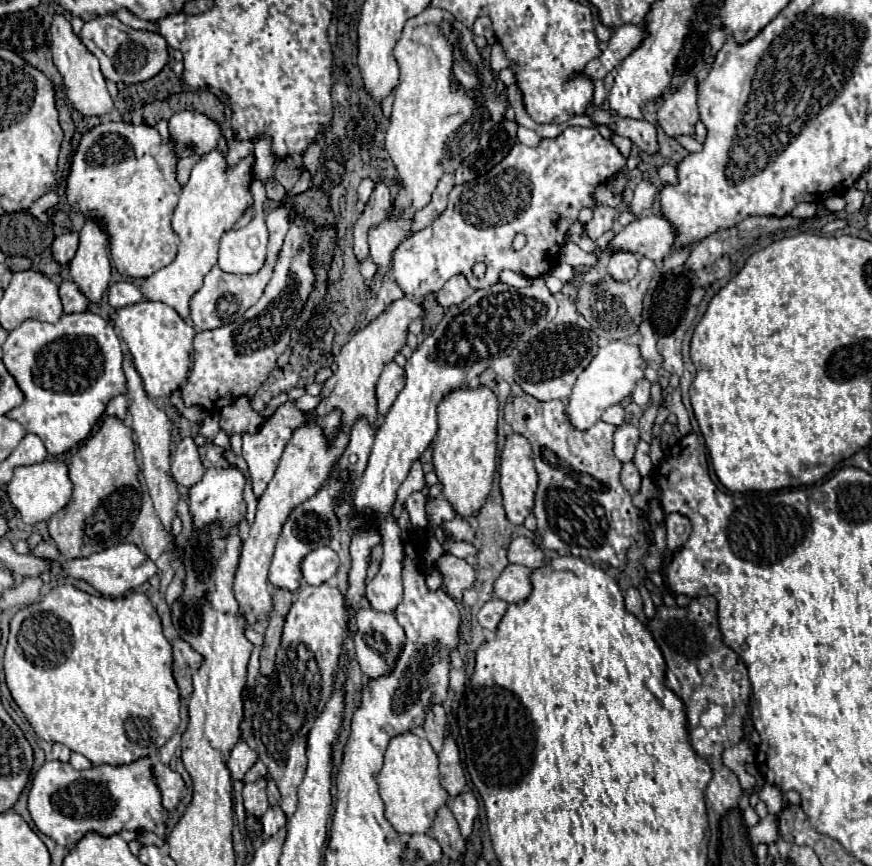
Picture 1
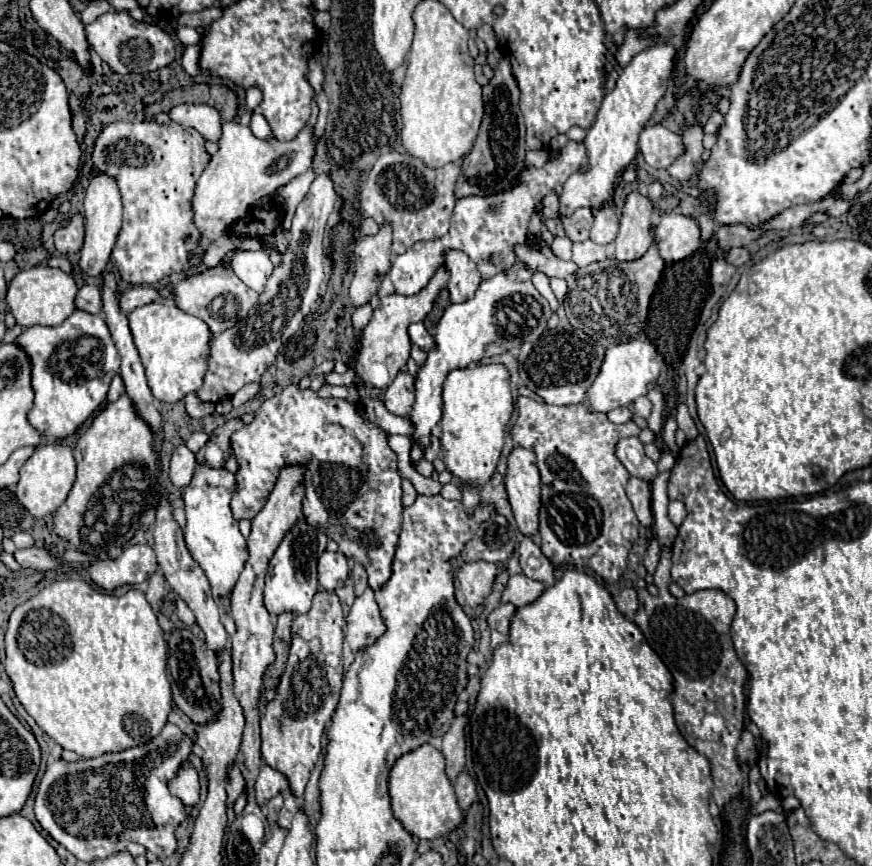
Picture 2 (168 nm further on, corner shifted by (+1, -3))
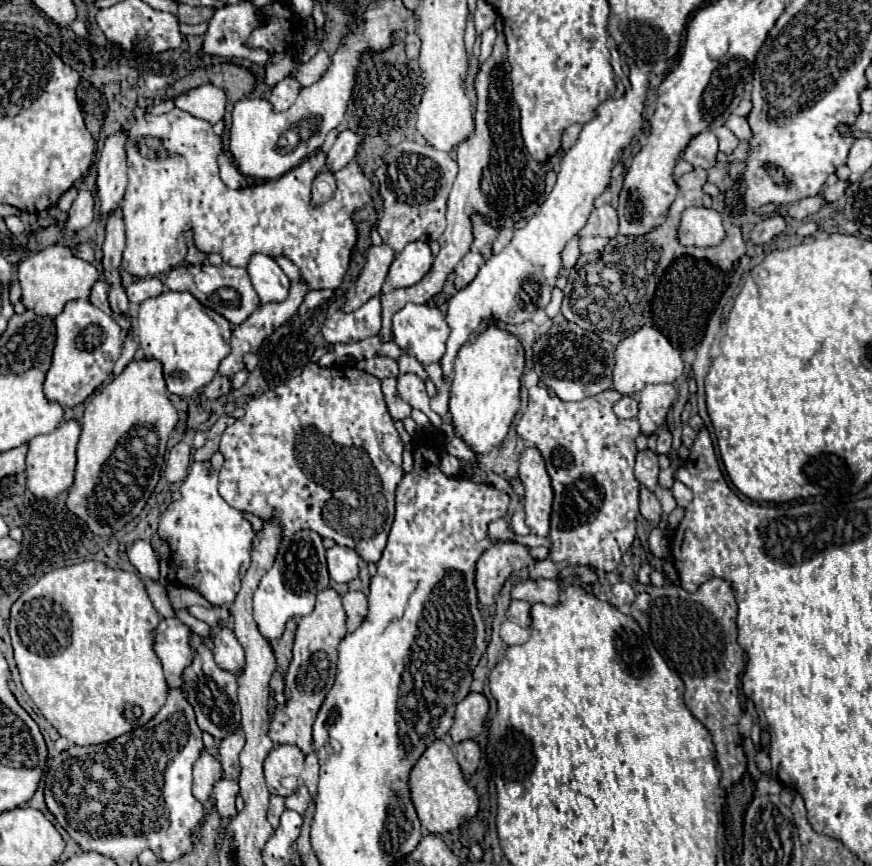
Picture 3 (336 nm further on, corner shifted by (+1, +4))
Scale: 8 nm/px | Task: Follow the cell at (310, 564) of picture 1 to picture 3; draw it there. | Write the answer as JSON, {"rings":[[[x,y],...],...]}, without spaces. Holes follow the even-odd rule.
{"rings":[[[334,545],[332,549],[326,551],[326,561],[328,561],[330,579],[334,579],[336,583],[348,583],[354,577],[358,577],[360,557],[356,555],[356,551],[352,551],[348,547]]]}

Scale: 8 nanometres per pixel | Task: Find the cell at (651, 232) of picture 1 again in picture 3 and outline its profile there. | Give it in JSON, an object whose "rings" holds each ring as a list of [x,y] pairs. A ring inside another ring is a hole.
{"rings":[[[688,207],[678,225],[678,241],[682,245],[712,247],[724,237],[720,213],[706,207]]]}

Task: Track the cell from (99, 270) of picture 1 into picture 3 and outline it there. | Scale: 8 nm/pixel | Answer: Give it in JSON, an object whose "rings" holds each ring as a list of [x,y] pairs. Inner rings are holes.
{"rings":[[[124,133],[108,137],[104,149],[96,161],[96,187],[100,201],[100,215],[108,217],[118,211],[126,191],[126,153]]]}

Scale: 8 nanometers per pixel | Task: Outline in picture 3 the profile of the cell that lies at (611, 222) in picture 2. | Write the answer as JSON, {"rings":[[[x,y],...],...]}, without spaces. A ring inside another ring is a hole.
{"rings":[[[604,205],[592,211],[586,227],[580,231],[584,235],[600,235],[600,237],[616,237],[618,235],[618,215],[612,205]]]}

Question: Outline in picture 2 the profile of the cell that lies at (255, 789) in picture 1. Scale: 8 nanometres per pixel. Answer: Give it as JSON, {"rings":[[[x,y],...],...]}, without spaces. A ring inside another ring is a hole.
{"rings":[[[264,764],[256,780],[256,802],[264,806],[270,798],[274,798],[277,794],[284,794],[288,790],[290,790],[288,778],[282,772]]]}

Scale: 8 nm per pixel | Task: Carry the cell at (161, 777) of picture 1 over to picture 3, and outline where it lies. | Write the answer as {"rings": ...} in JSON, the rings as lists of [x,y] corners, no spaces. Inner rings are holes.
{"rings":[[[202,753],[196,763],[194,763],[194,785],[192,785],[192,795],[204,803],[208,801],[208,795],[214,787],[214,781],[216,781],[216,775],[218,771],[222,771],[220,763],[216,757],[208,755],[208,753]]]}

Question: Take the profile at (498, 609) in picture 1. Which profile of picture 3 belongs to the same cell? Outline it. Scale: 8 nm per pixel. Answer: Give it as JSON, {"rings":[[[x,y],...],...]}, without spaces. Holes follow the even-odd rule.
{"rings":[[[512,601],[506,611],[506,619],[520,625],[520,627],[528,627],[530,625],[530,603]]]}

